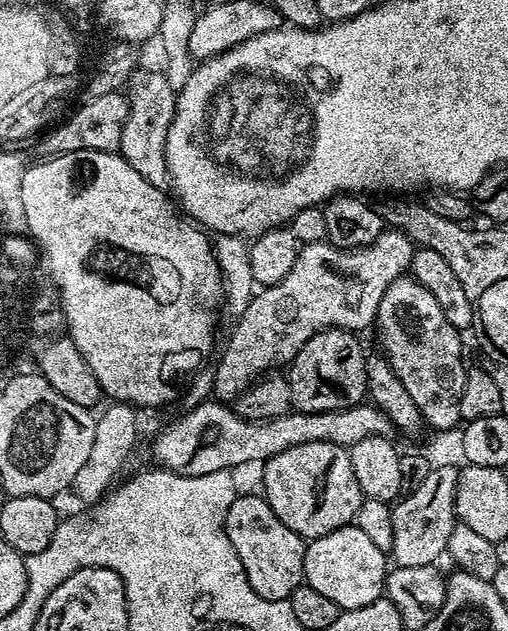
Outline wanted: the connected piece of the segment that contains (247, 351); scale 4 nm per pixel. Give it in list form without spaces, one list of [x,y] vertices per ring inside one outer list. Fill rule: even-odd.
[[[397,231],[382,232],[370,245],[359,249],[337,249],[325,240],[301,246],[296,263],[285,279],[275,285],[259,288],[251,297],[246,310],[236,318],[235,325],[238,326],[231,331],[230,342],[227,343],[218,366],[213,366],[212,369],[213,396],[223,403],[234,403],[250,385],[258,381],[260,375],[289,366],[300,347],[304,347],[304,343],[308,343],[308,339],[320,331],[332,328],[351,331],[370,329],[375,324],[377,308],[380,307],[384,291],[393,280],[409,270],[415,248],[410,238]]]

